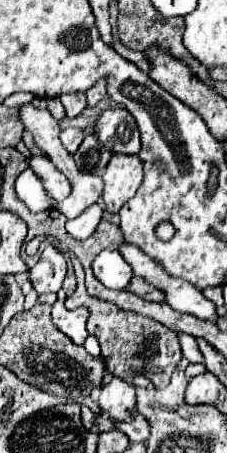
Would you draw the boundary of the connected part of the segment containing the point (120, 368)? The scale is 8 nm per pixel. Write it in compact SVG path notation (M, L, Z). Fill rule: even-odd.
M72 257L71 260L77 280L77 292L65 300L65 306L67 308L85 306L89 310L87 332L99 340L103 358L107 362L107 370L111 370L115 376L127 378L127 374L131 374L131 368L133 368L133 372L145 374L147 378L151 378L155 372L161 372L169 366L175 368L181 360L181 348L177 342L177 334L173 334L173 330L161 326L157 320L151 320L147 316L143 316L139 320L141 314L137 314L137 312L127 312L111 302L93 298L85 288L85 272L81 263L76 257Z

